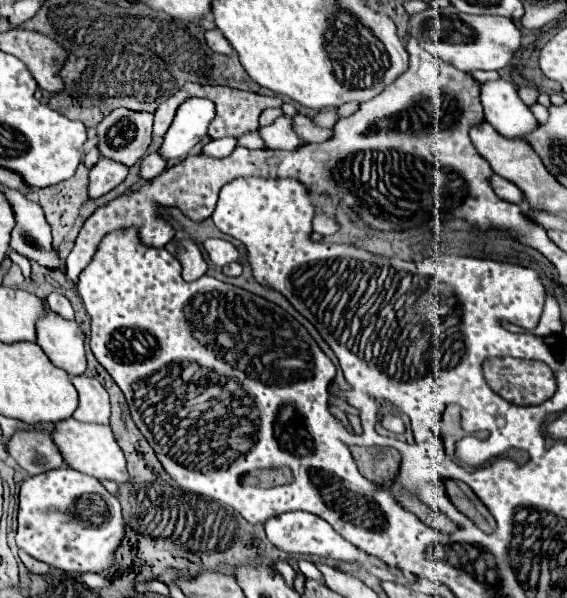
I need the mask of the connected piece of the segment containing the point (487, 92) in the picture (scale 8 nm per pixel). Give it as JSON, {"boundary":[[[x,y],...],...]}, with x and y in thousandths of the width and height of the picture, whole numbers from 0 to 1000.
{"boundary":[[[862,134],[848,140],[848,174],[855,201],[891,231],[919,231],[951,207],[915,164],[908,140],[894,134]]]}

